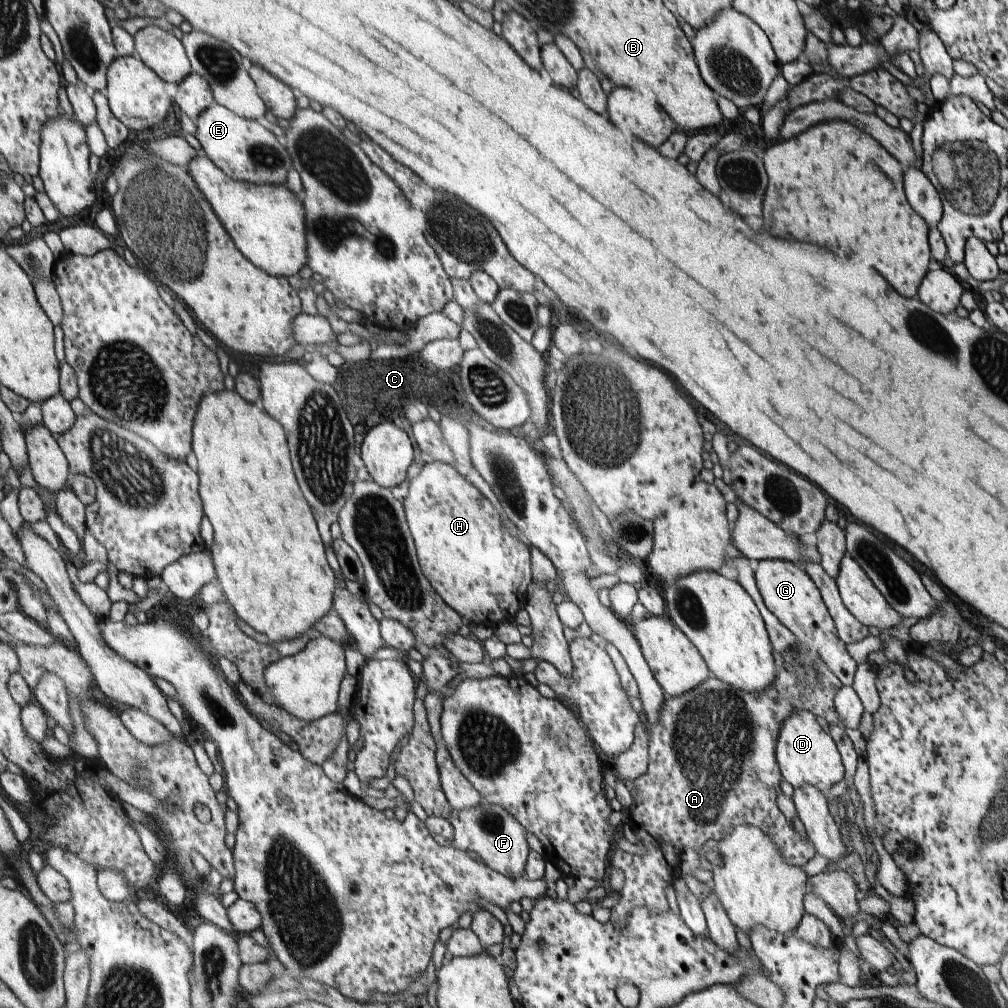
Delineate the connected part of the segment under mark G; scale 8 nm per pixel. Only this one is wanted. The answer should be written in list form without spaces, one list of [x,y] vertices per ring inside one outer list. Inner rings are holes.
[[[760,560],[755,572],[755,581],[766,604],[766,608],[794,634],[805,646],[814,648],[821,660],[841,684],[850,686],[854,682],[857,664],[850,657],[846,644],[837,635],[834,619],[822,600],[820,591],[810,575],[798,563],[786,560]]]

